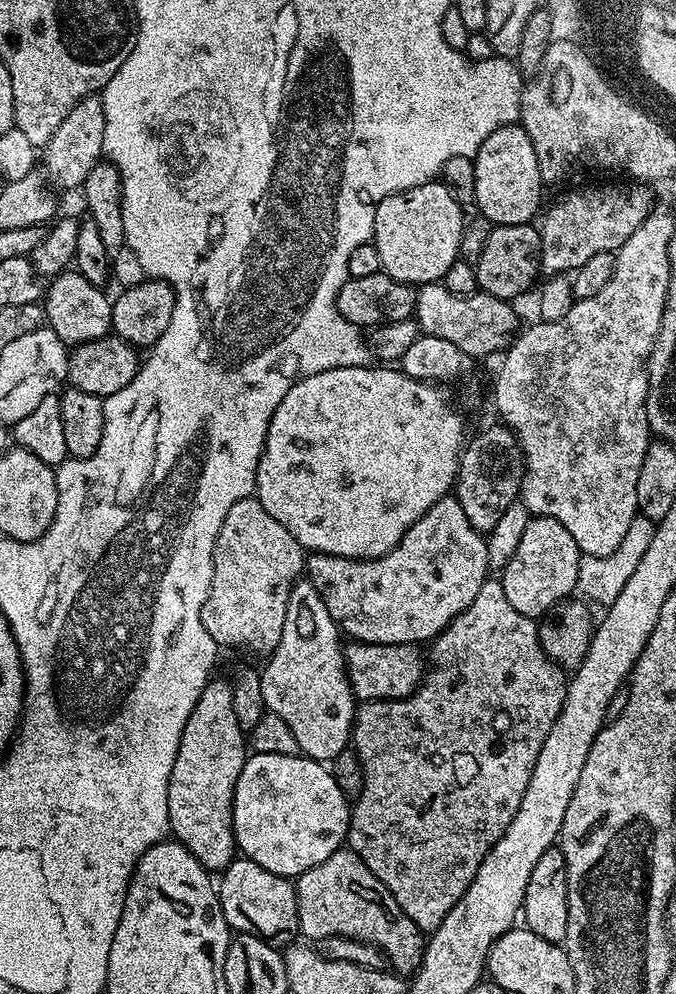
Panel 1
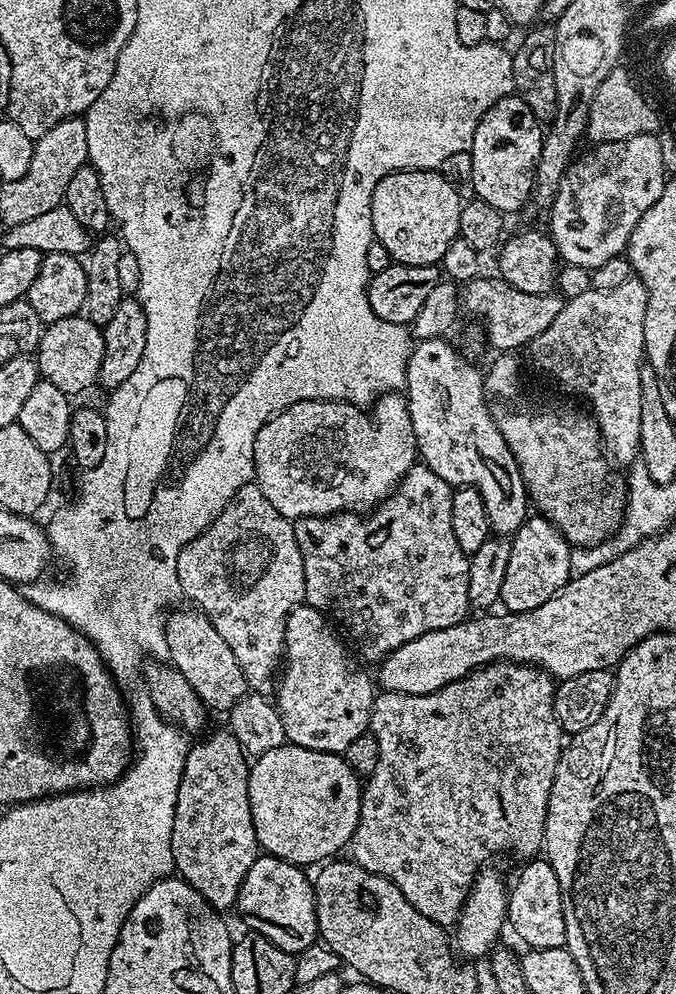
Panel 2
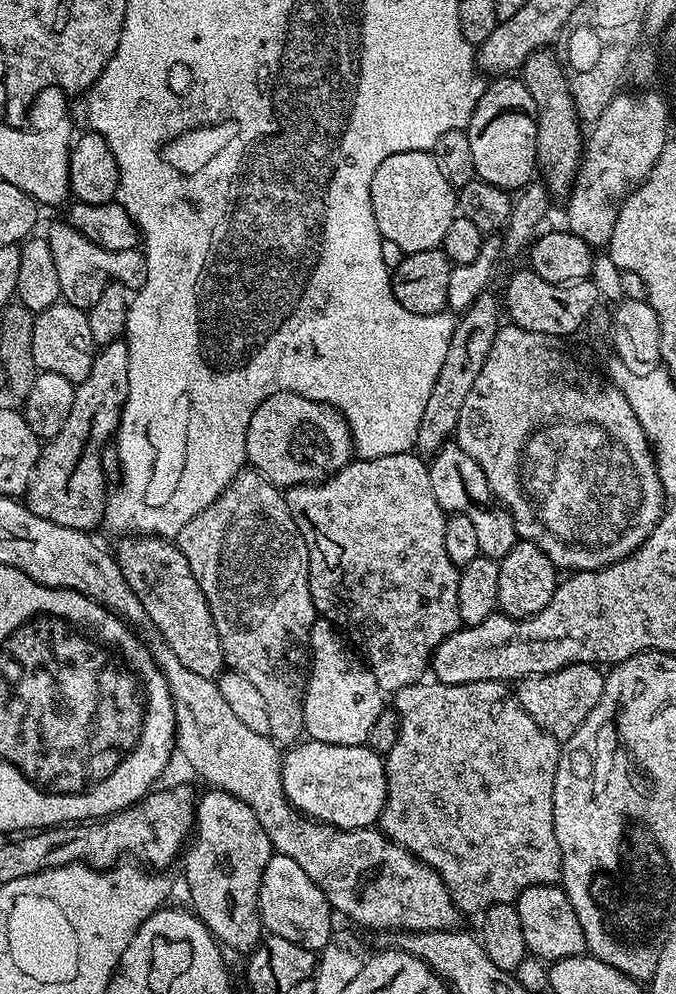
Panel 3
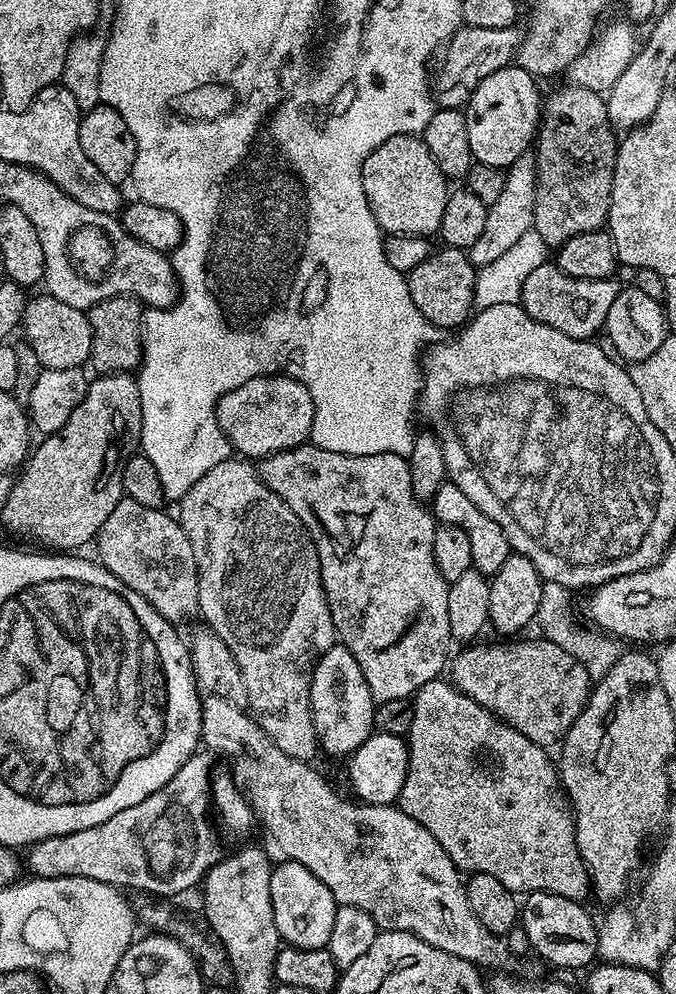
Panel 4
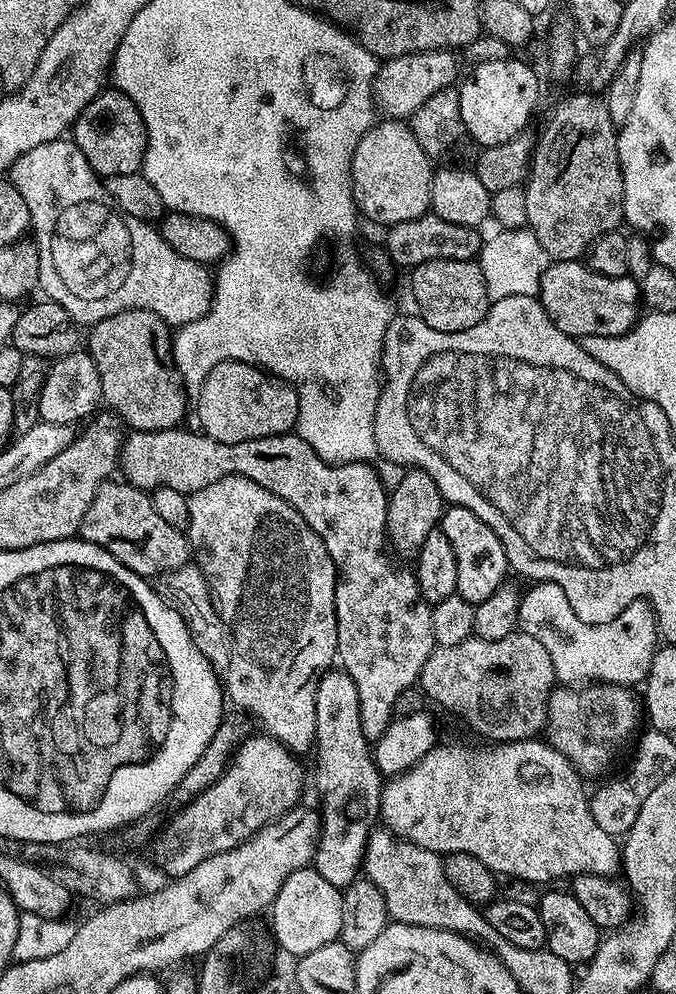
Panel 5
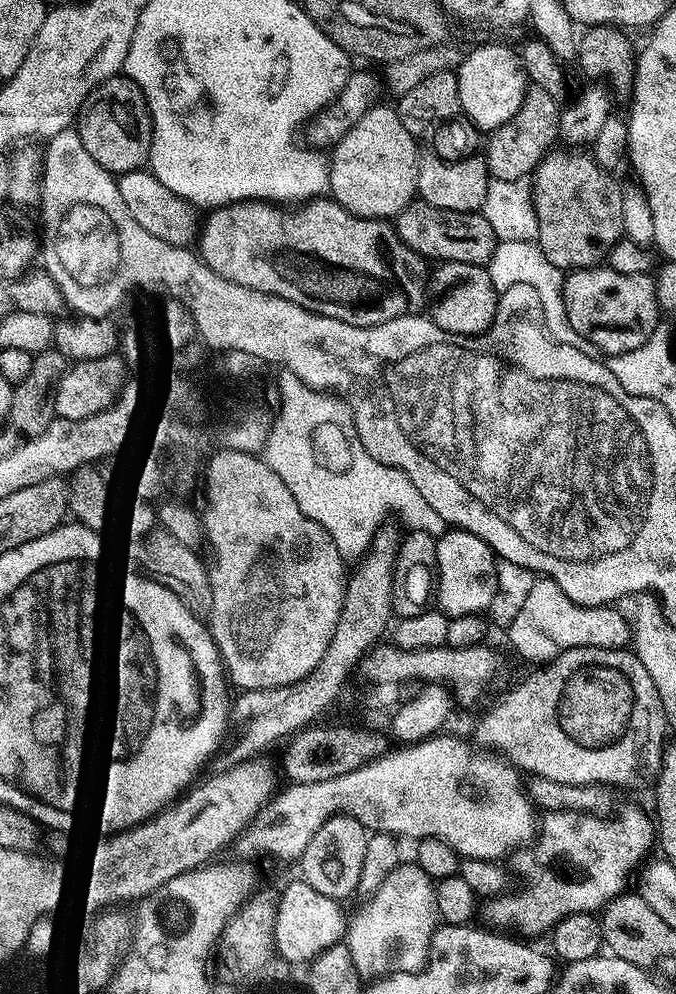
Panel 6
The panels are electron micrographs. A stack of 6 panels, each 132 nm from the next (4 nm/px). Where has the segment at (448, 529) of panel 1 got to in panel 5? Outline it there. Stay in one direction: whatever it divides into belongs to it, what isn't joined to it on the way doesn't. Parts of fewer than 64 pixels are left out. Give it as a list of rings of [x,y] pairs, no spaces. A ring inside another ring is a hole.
[[[179,426],[162,429],[160,432],[129,431],[123,444],[120,446],[120,458],[118,461],[119,471],[121,473],[124,471],[123,479],[135,486],[135,488],[153,490],[158,487],[169,487],[172,490],[191,494],[198,490],[206,490],[206,486],[210,486],[210,482],[218,482],[223,476],[241,476],[242,478],[250,478],[250,482],[258,482],[258,486],[270,490],[270,494],[278,494],[278,498],[282,498],[290,506],[294,506],[294,510],[298,510],[298,514],[302,514],[304,521],[312,527],[314,534],[318,534],[318,538],[322,538],[322,542],[326,546],[326,550],[336,567],[337,578],[334,606],[336,607],[336,654],[338,664],[343,671],[348,673],[348,677],[352,679],[354,686],[358,686],[358,718],[362,718],[362,734],[366,734],[366,738],[370,742],[375,742],[378,738],[382,738],[382,734],[386,734],[386,726],[390,726],[390,722],[394,718],[392,711],[394,710],[394,701],[398,698],[398,694],[402,694],[402,690],[413,687],[419,681],[422,666],[426,666],[430,654],[438,645],[434,638],[432,605],[421,596],[415,571],[411,567],[399,568],[398,565],[392,564],[391,558],[388,557],[390,543],[387,534],[387,508],[390,492],[384,481],[381,480],[379,471],[368,462],[330,464],[315,452],[311,443],[305,437],[303,440],[302,437],[296,436],[297,434],[250,438],[250,442],[227,444],[226,442],[218,442],[214,438],[205,436],[196,430],[193,430],[193,432],[183,432],[183,430],[184,428]]]

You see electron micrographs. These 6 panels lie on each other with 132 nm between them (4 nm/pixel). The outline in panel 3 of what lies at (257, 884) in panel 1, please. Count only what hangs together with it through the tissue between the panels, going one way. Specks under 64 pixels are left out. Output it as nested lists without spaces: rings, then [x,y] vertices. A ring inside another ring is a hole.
[[[274,854],[262,874],[260,887],[260,922],[271,935],[286,938],[303,948],[319,950],[326,946],[331,938],[334,909],[328,899],[310,882],[306,870],[294,862],[294,858],[286,858]]]

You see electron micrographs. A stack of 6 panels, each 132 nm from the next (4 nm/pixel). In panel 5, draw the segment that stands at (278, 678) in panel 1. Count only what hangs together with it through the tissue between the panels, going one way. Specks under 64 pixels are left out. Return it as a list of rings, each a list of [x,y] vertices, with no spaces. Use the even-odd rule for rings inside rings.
[[[343,670],[325,671],[316,683],[315,752],[322,831],[314,867],[330,886],[343,890],[361,875],[368,837],[374,831],[372,819],[375,821],[380,814],[382,787],[382,774],[376,769],[370,741],[362,734],[362,718],[358,718],[358,686]]]

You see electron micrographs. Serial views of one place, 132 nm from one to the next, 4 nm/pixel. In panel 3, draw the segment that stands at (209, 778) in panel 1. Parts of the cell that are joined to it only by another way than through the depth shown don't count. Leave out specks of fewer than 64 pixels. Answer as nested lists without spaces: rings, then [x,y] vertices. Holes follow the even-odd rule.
[[[208,790],[205,796],[201,795],[199,799],[197,799],[194,835],[191,837],[190,843],[187,845],[186,851],[182,856],[182,864],[184,860],[184,880],[188,883],[188,896],[192,899],[192,904],[190,904],[191,911],[195,912],[196,917],[212,931],[212,935],[216,937],[217,941],[219,941],[225,949],[237,948],[238,951],[244,952],[243,954],[248,954],[260,943],[262,939],[262,925],[260,922],[260,887],[262,886],[262,874],[266,870],[266,866],[270,862],[272,855],[274,855],[274,849],[270,842],[270,838],[266,834],[266,830],[262,830],[262,822],[258,822],[258,814],[254,814],[254,810],[250,810],[250,806],[246,806],[246,802],[234,798],[234,794],[219,790]]]

